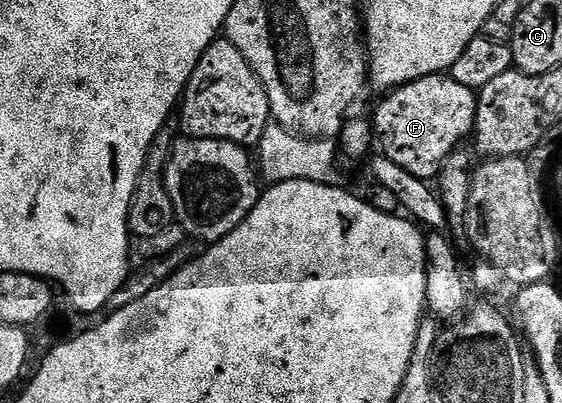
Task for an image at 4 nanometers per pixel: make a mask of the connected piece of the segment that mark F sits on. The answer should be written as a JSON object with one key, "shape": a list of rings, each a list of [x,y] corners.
{"shape":[[[452,74],[428,75],[402,87],[394,87],[371,115],[375,139],[381,142],[380,154],[424,181],[436,180],[443,161],[458,150],[465,138],[474,134],[477,126],[478,92],[459,85]]]}

